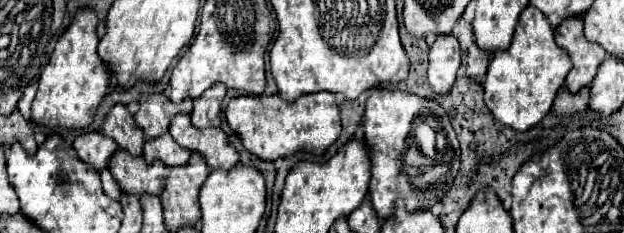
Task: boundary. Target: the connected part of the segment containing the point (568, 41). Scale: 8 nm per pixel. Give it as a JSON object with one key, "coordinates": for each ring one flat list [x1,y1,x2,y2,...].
{"coordinates":[[569,16,555,30,555,42,567,50,573,68,565,80,569,92,577,92,583,86,589,86,597,74,597,66,607,58,607,52,583,36,583,18]]}

